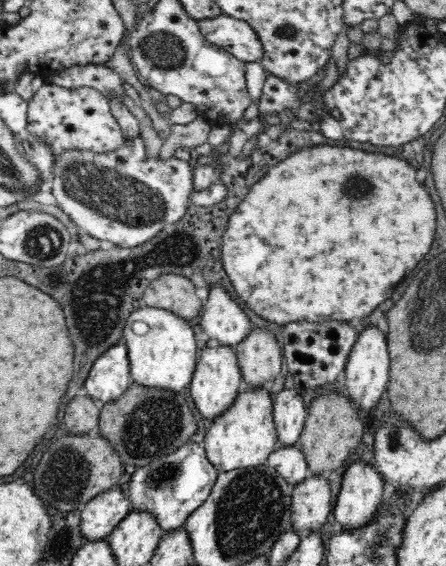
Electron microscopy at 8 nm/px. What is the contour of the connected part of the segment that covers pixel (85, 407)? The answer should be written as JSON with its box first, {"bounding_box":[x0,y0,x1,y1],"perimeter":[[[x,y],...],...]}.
{"bounding_box":[65,391,100,436],"perimeter":[[[84,391],[67,404],[65,410],[65,426],[67,432],[75,436],[83,436],[95,432],[100,421],[100,411],[95,400]]]}

